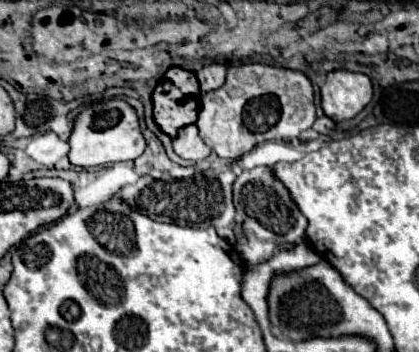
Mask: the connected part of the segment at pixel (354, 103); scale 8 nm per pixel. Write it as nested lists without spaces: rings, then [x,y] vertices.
[[[332,71],[322,85],[322,109],[332,121],[356,117],[372,99],[372,81],[364,73]]]

